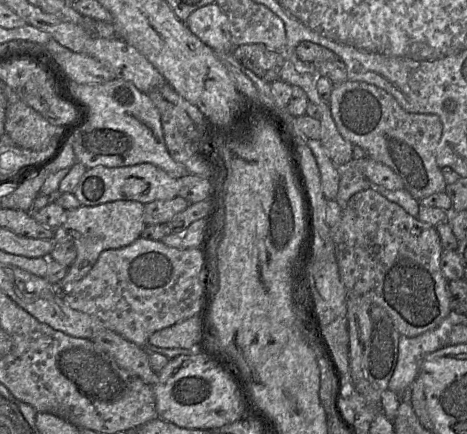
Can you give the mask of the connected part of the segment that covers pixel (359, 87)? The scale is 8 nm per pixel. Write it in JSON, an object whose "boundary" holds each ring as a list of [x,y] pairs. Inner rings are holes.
{"boundary":[[[347,80],[335,83],[329,106],[341,136],[366,152],[366,157],[390,167],[398,174],[406,189],[418,201],[435,193],[445,192],[447,183],[436,162],[436,150],[442,134],[442,123],[437,115],[409,113],[386,90],[363,81]]]}

